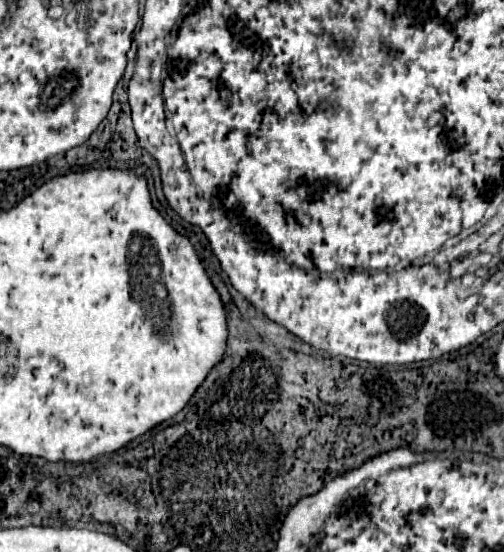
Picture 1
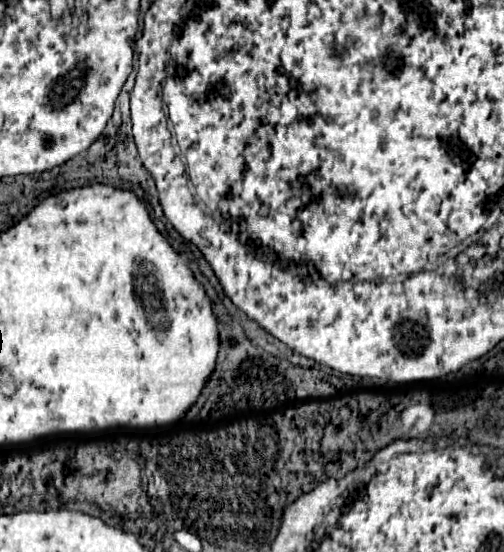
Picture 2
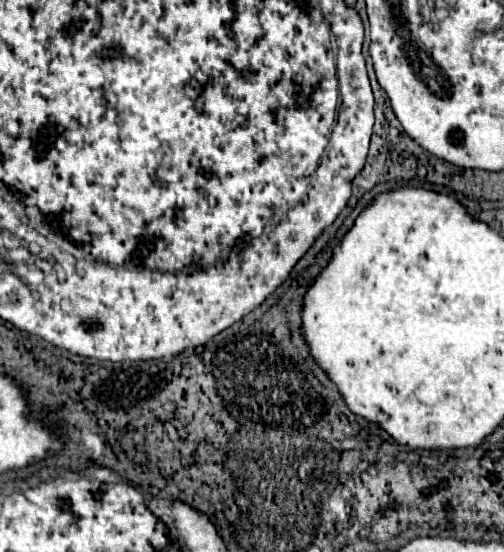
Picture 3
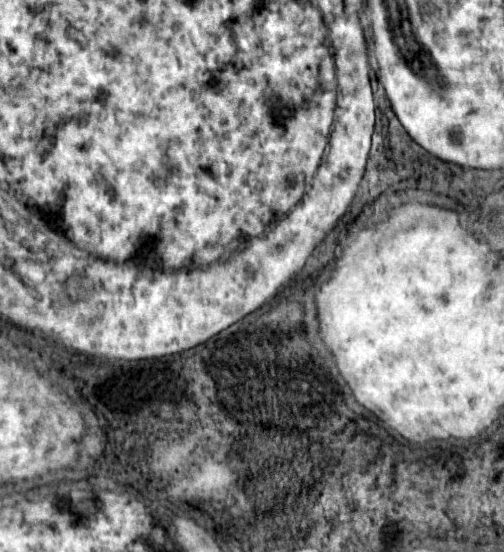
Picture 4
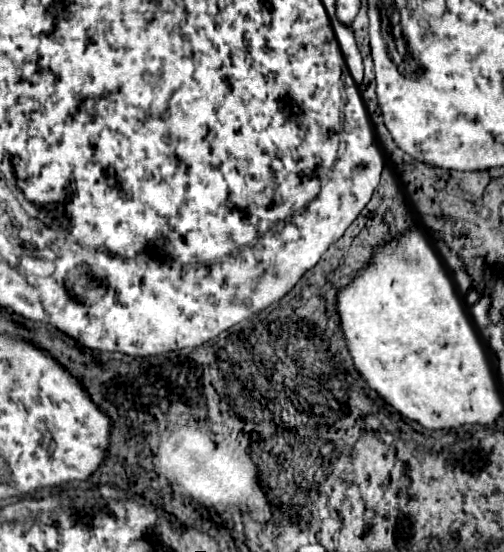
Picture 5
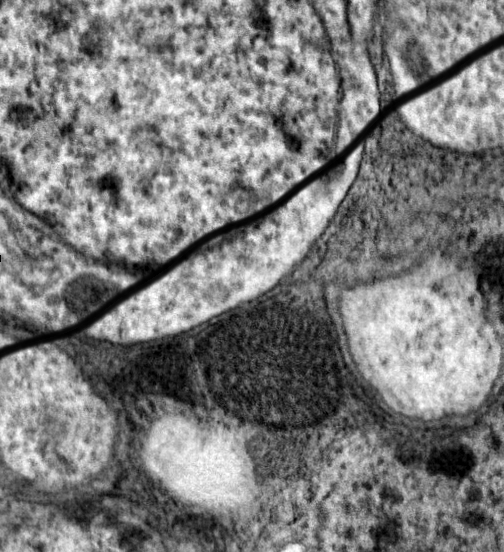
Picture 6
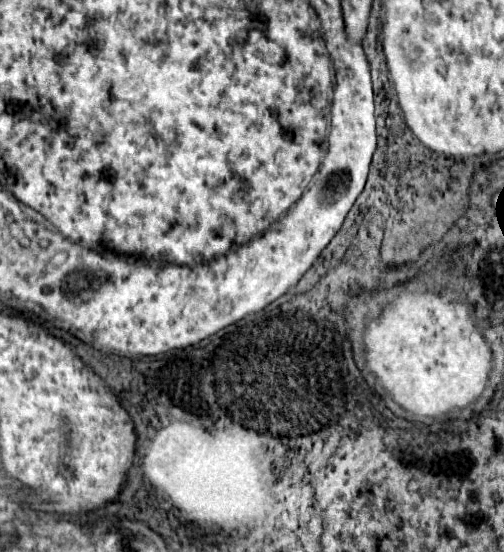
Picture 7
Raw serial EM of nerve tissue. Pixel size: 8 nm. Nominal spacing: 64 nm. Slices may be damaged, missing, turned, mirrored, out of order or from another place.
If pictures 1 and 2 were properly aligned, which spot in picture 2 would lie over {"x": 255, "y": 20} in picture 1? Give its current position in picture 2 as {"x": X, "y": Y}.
{"x": 256, "y": 25}

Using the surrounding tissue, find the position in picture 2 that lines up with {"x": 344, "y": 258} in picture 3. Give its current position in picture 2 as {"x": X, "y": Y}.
{"x": 162, "y": 272}

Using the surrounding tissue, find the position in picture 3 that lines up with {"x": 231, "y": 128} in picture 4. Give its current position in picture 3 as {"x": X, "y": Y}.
{"x": 231, "y": 128}

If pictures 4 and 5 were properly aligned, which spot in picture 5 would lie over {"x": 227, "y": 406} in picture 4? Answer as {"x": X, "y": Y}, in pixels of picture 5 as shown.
{"x": 237, "y": 402}

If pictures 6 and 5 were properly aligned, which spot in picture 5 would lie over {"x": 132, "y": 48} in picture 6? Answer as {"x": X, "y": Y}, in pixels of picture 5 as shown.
{"x": 140, "y": 36}

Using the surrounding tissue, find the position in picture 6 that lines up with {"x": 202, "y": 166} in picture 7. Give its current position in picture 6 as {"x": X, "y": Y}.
{"x": 206, "y": 174}

